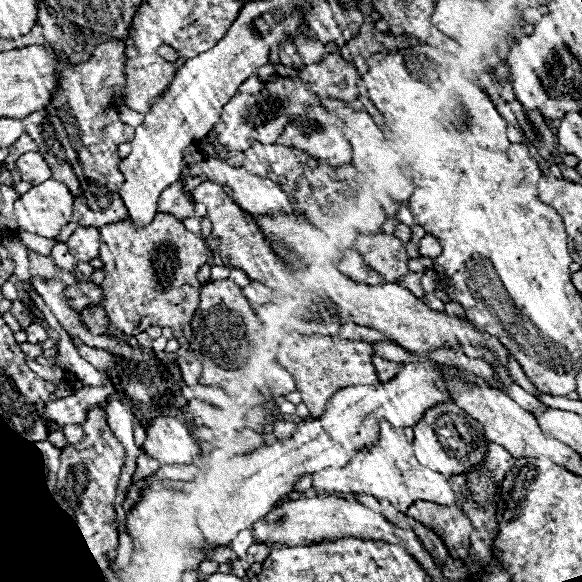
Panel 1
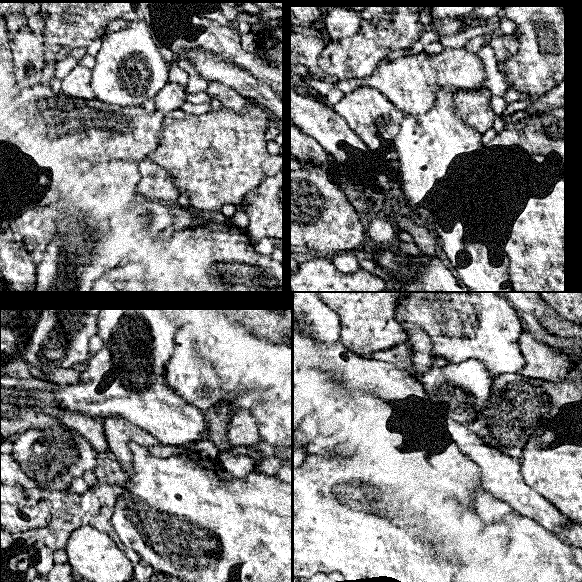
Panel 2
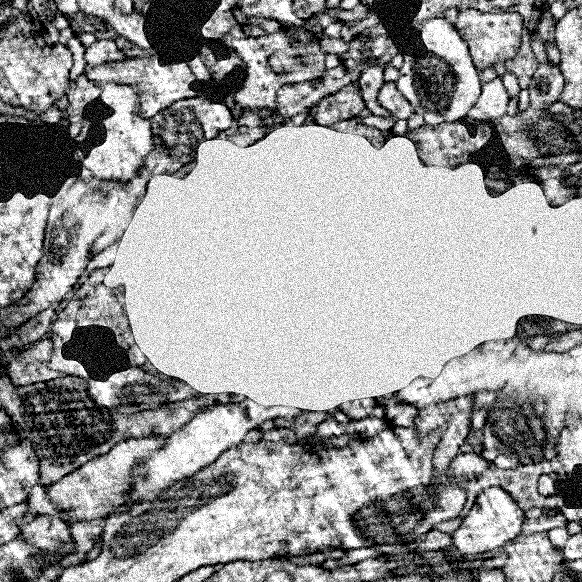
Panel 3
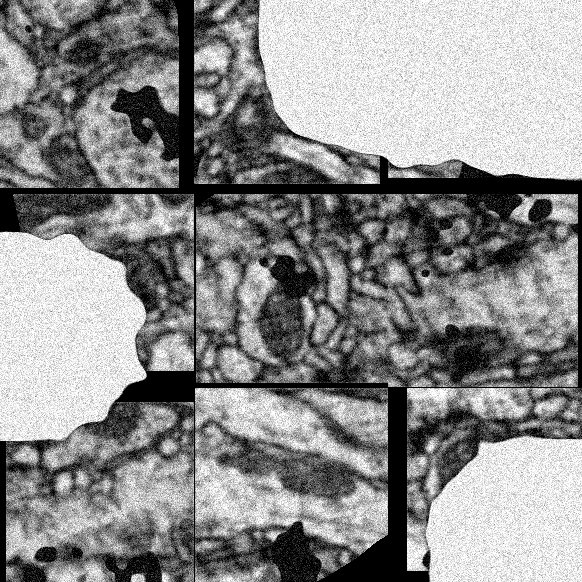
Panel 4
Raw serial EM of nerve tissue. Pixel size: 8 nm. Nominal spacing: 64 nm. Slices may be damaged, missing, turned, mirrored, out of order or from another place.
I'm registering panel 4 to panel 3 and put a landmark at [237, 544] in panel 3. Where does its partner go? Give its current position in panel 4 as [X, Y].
[232, 518]

